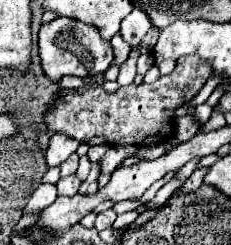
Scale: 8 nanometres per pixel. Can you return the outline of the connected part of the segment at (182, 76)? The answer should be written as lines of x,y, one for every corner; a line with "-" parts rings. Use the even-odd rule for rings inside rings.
183,56
177,60
175,70
169,76
161,76
153,84
125,86
115,94
107,94
101,86
89,88
83,94
75,90
57,92
53,108
43,116
49,130
65,134
77,140
89,140
93,136
105,136
107,142
123,146
143,146
151,138
169,138
173,134
173,114
179,106
191,102
211,76
211,66
199,56

